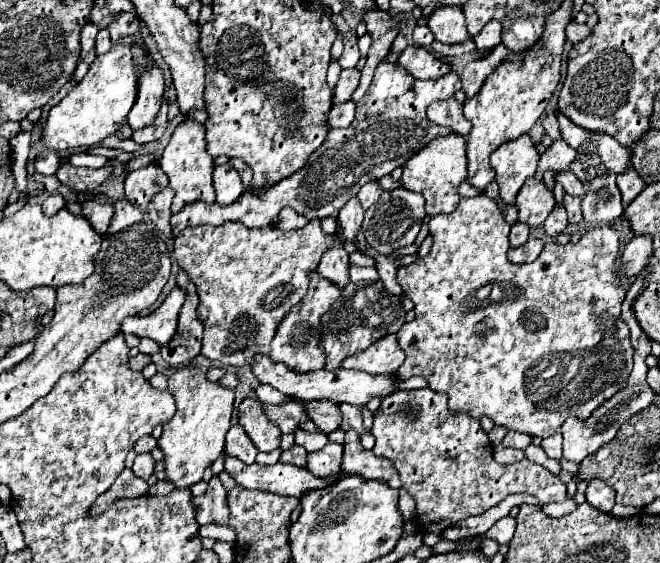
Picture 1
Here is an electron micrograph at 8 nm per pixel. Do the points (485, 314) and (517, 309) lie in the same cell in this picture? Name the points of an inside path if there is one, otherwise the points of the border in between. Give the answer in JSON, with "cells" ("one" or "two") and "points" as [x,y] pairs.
{"cells":"one","points":[[501,310]]}

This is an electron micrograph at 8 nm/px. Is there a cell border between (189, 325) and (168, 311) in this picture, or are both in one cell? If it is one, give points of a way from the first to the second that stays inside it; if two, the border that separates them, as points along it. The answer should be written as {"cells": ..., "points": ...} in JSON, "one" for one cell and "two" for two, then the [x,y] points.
{"cells":"two","points":[[161,346],[171,342],[172,337],[176,334],[178,315],[186,298],[186,292],[180,286],[177,286]]}

